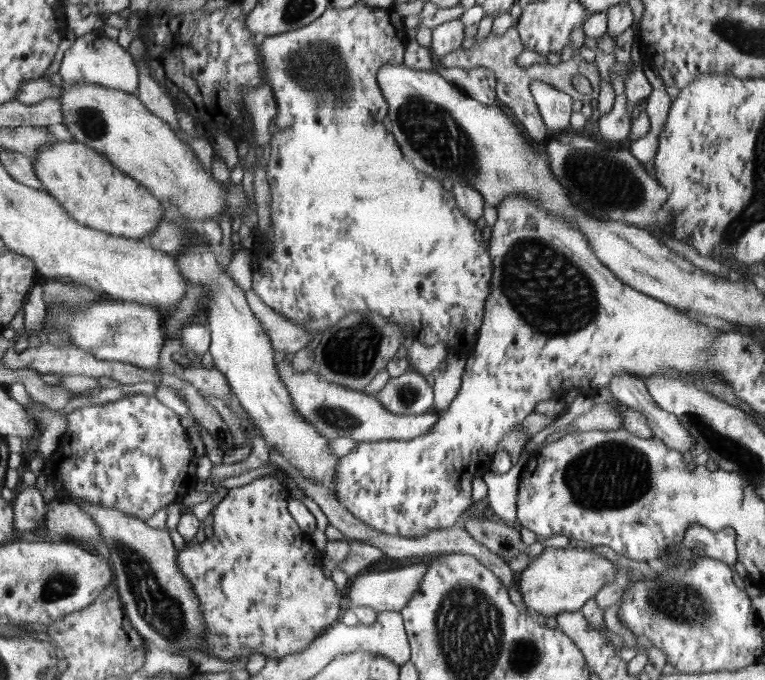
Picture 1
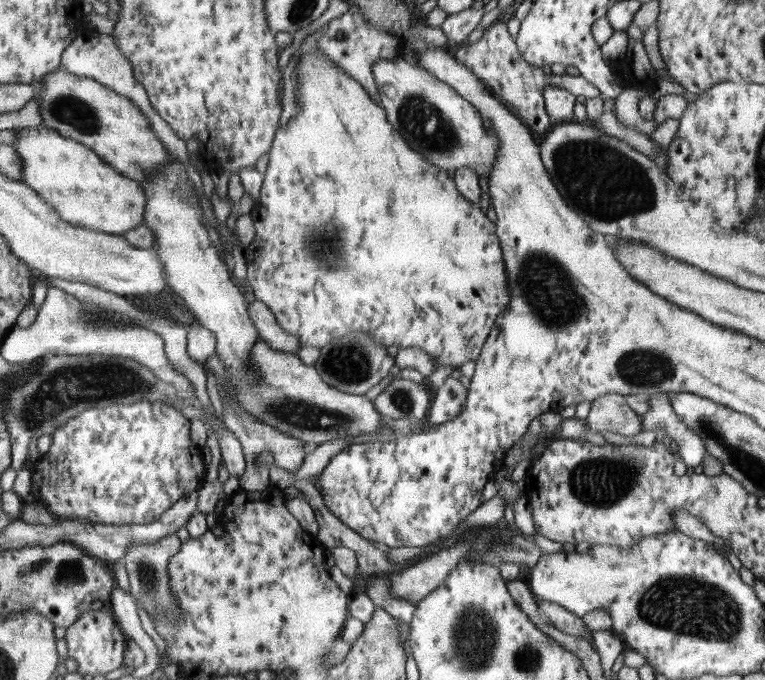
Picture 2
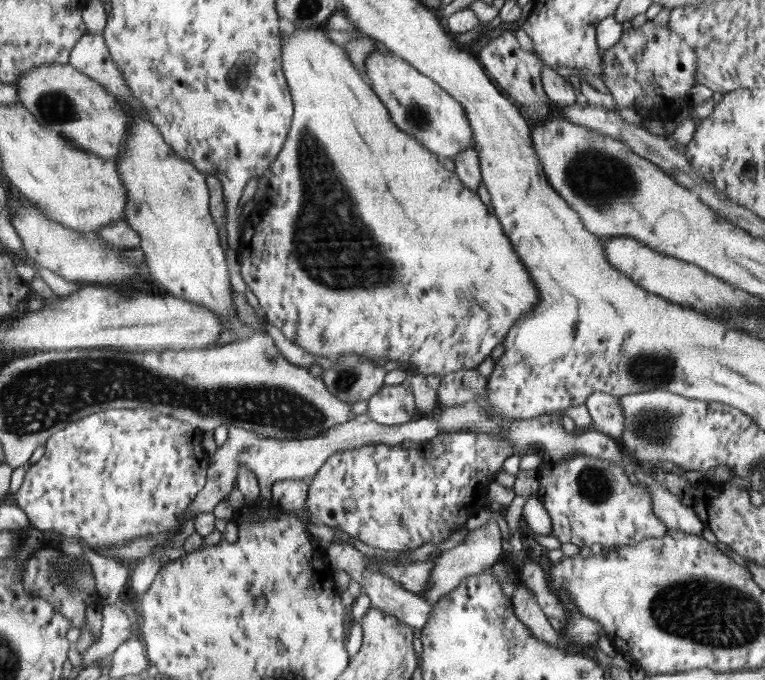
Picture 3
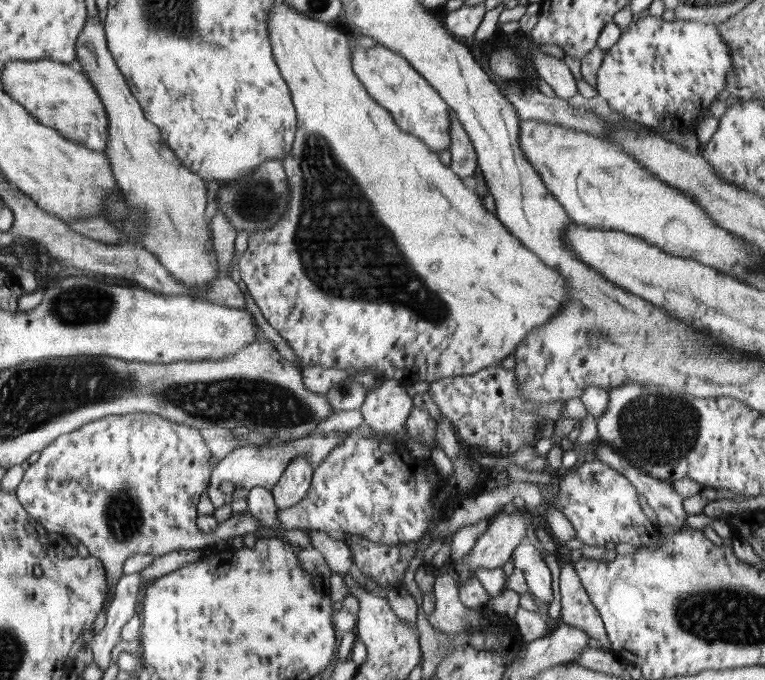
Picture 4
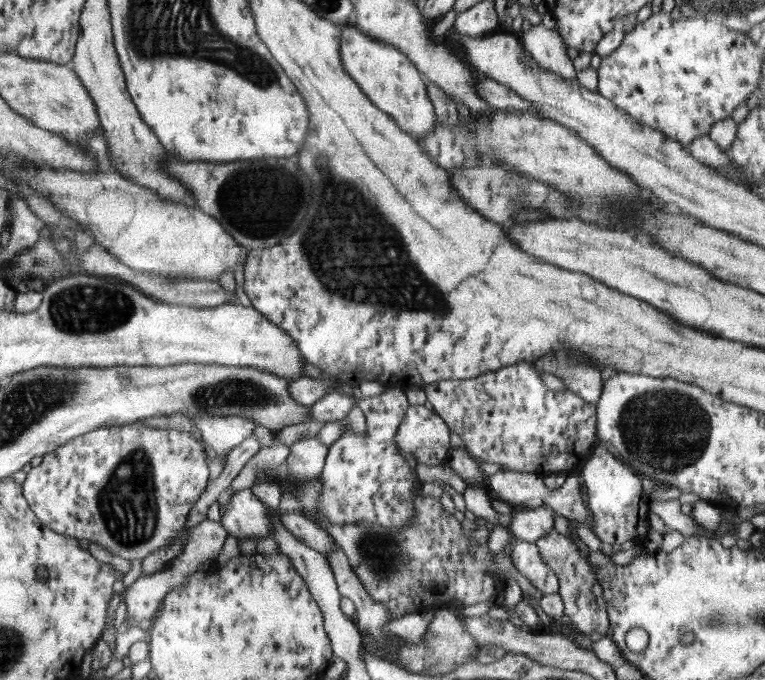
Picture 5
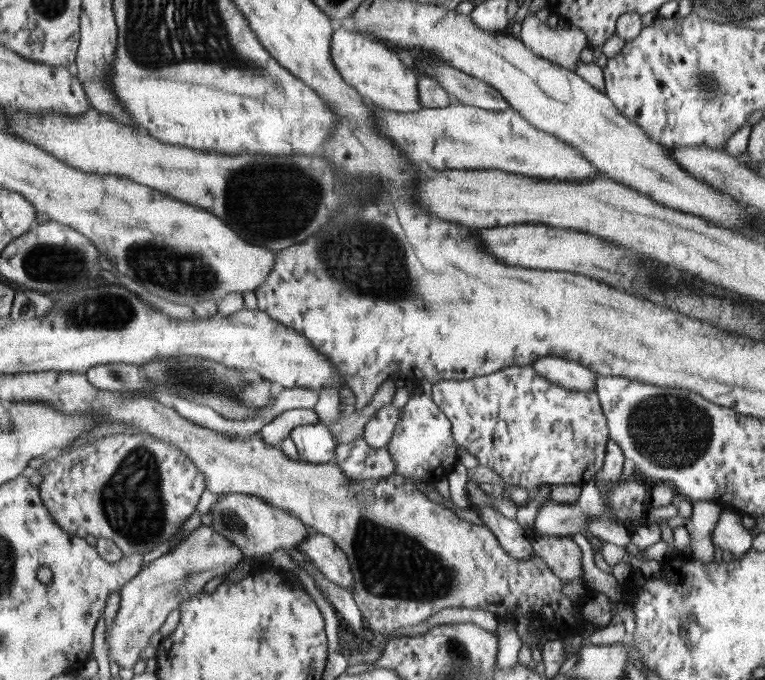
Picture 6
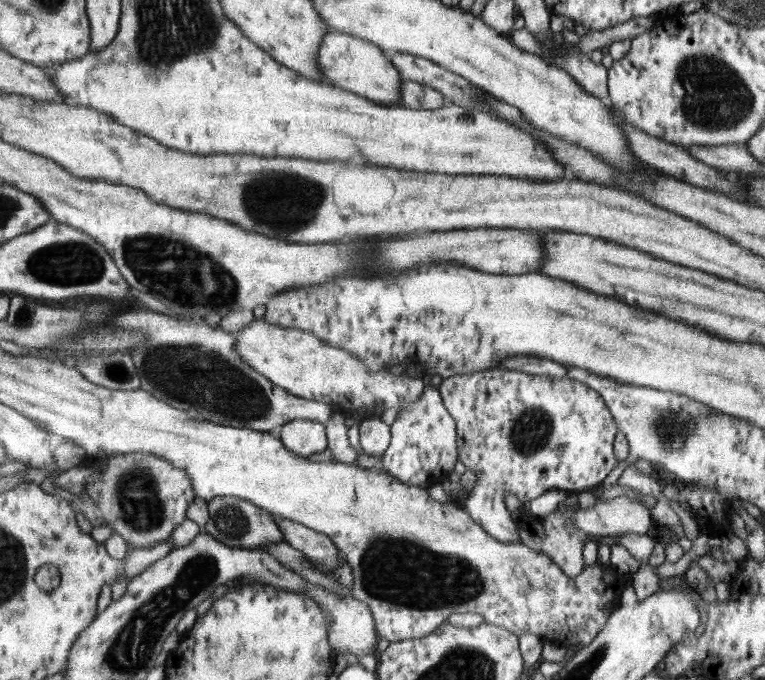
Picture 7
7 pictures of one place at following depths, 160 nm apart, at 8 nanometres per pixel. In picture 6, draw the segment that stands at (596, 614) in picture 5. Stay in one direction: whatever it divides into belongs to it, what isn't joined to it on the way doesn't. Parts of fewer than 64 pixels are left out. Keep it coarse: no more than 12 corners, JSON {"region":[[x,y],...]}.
{"region":[[524,528],[536,556],[558,578],[583,580],[581,548],[572,537]]}

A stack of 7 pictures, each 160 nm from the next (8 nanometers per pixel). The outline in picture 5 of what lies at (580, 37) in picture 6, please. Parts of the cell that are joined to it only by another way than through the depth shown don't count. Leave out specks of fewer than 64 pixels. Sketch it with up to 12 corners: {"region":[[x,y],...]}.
{"region":[[539,24],[523,43],[543,69],[576,78],[558,30]]}

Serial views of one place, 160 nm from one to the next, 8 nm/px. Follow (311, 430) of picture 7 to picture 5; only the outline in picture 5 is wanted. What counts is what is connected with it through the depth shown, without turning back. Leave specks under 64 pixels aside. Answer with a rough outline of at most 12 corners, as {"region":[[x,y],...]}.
{"region":[[318,437],[290,446],[286,469],[299,487],[321,476],[329,448]]}

